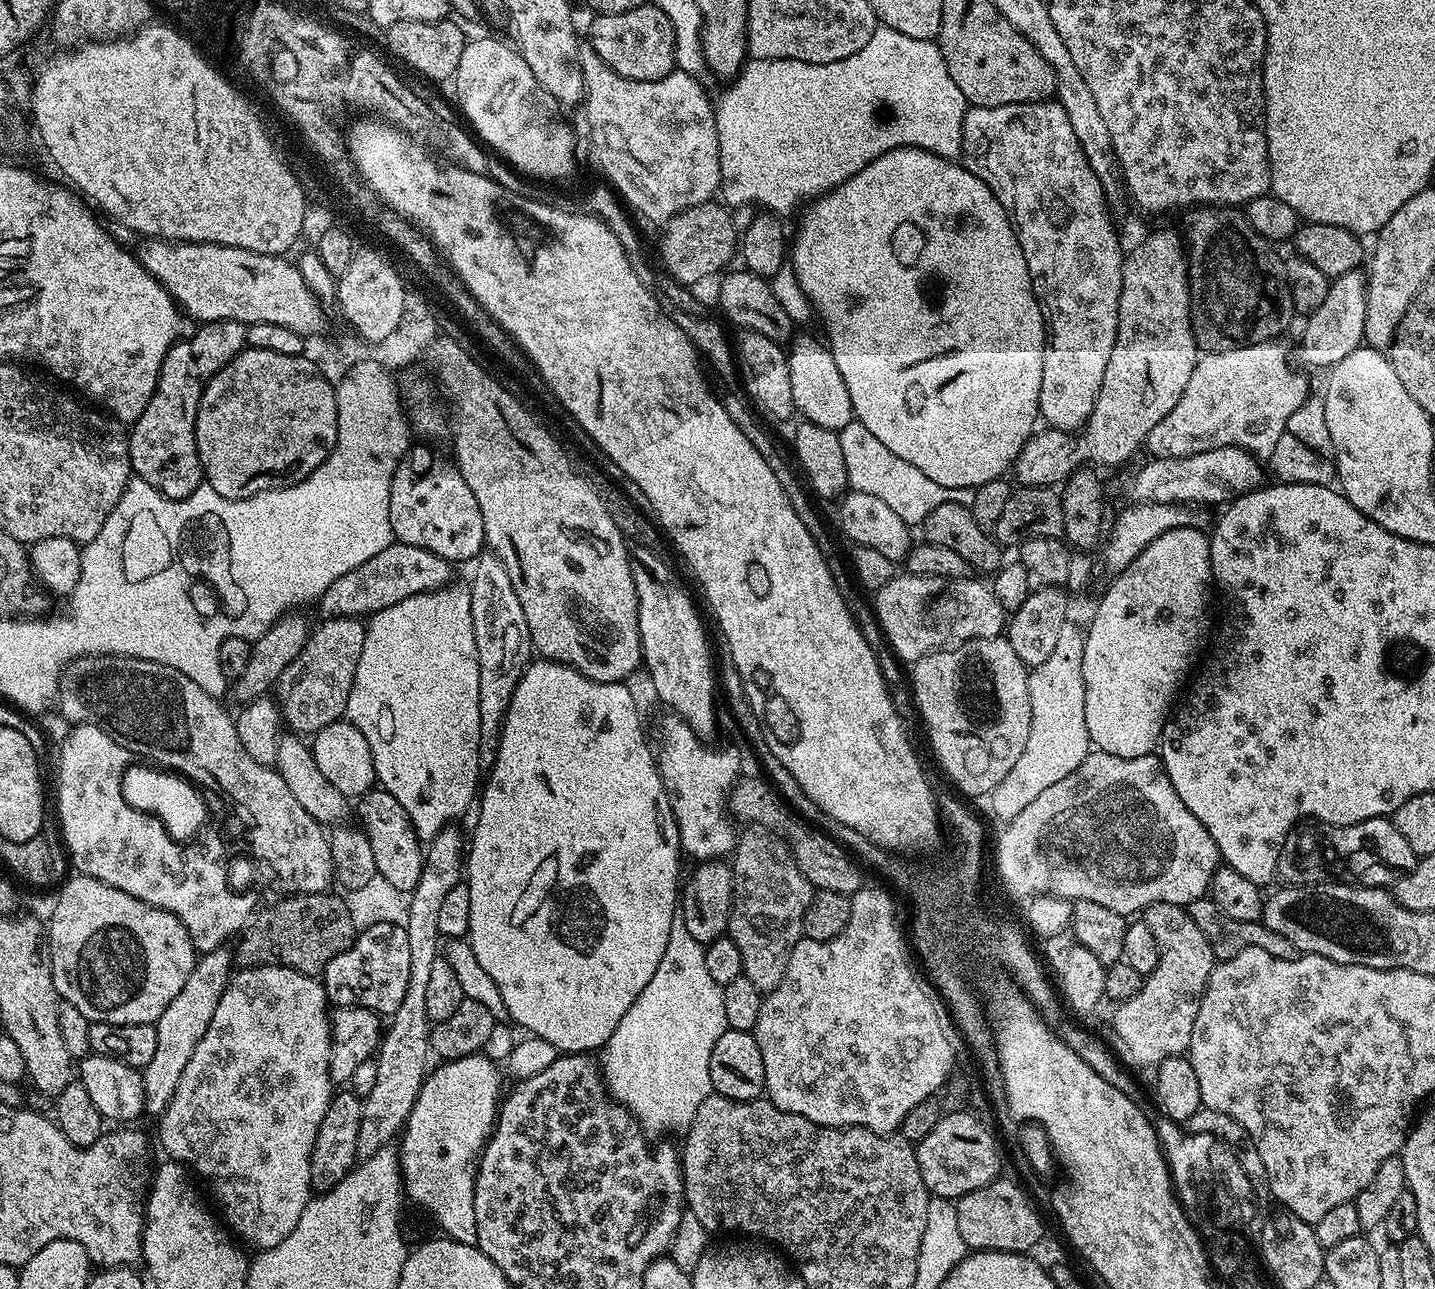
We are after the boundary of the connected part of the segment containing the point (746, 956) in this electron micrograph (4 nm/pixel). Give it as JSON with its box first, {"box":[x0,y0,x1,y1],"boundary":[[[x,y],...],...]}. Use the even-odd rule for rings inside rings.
{"box":[726,826,814,994],"boundary":[[[748,826],[739,833],[730,856],[732,865],[732,909],[726,935],[742,954],[742,975],[762,994],[773,992],[786,974],[794,946],[804,936],[804,915],[814,889],[798,868],[792,849],[767,828]]]}

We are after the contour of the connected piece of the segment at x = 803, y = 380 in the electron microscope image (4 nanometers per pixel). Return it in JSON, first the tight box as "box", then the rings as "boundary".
{"box":[788,333,854,431],"boundary":[[[800,333],[795,335],[788,350],[790,366],[791,397],[794,398],[796,412],[807,423],[822,426],[823,429],[840,431],[854,419],[853,402],[850,392],[838,371],[831,351],[821,341]]]}

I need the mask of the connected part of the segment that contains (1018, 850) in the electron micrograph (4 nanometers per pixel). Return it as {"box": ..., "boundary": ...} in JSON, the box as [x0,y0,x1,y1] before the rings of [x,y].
{"box":[996,750,1221,917],"boundary":[[[1099,750],[1089,751],[1088,756],[1074,770],[1074,774],[1066,774],[1066,778],[1054,782],[1054,786],[1047,788],[1043,794],[1038,794],[1018,818],[1007,821],[1003,825],[1004,833],[996,840],[996,872],[1000,875],[1000,880],[1004,883],[1004,888],[1016,900],[1027,901],[1033,896],[1041,894],[1051,894],[1060,896],[1063,900],[1075,902],[1078,900],[1089,900],[1098,902],[1098,906],[1107,906],[1110,910],[1118,910],[1118,914],[1124,917],[1131,917],[1133,914],[1143,913],[1145,908],[1149,908],[1154,902],[1170,902],[1171,904],[1182,904],[1187,906],[1195,900],[1205,899],[1209,895],[1212,886],[1212,875],[1216,869],[1221,867],[1220,851],[1210,838],[1206,826],[1186,810],[1186,802],[1178,798],[1178,790],[1170,782],[1168,775],[1164,773],[1164,764],[1159,755],[1143,756],[1142,758],[1118,758],[1118,754],[1106,754]]]}

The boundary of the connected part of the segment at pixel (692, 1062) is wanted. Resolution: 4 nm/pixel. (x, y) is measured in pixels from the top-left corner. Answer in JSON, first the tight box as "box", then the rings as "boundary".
{"box":[602,911,729,1134],"boundary":[[[676,911],[674,922],[670,922],[670,942],[666,942],[666,954],[662,954],[662,962],[658,962],[654,978],[646,982],[646,990],[642,990],[634,1006],[626,1010],[622,1022],[618,1022],[618,1030],[614,1030],[602,1049],[602,1075],[608,1087],[608,1095],[632,1111],[640,1121],[640,1127],[648,1134],[662,1130],[680,1133],[687,1131],[704,1099],[713,1095],[710,1054],[718,1038],[722,1038],[729,1027],[726,1022],[724,989],[706,971],[704,949],[705,945],[696,940],[690,930],[686,930],[683,911]]]}

